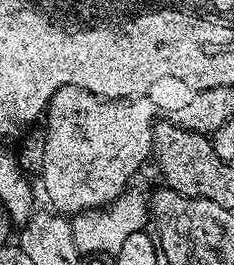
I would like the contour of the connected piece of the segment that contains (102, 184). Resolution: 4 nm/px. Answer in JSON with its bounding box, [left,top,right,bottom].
[40,87,154,217]

